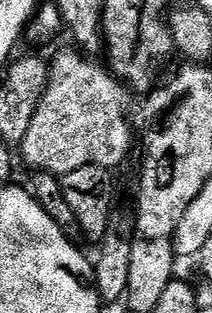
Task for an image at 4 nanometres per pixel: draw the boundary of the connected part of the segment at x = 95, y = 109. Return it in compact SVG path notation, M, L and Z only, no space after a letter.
M79 49L64 50L56 59L51 59L48 67L48 87L42 96L42 100L38 104L38 112L34 112L34 120L30 120L30 132L26 132L26 136L20 141L18 154L24 157L24 162L28 166L33 166L36 170L45 170L48 174L57 174L63 176L74 172L78 168L86 168L87 166L103 166L105 168L117 168L128 158L128 153L132 150L132 122L128 119L128 105L131 104L132 98L129 87L125 85L120 78L112 72L112 70L103 66L95 66L95 61L89 60Z

